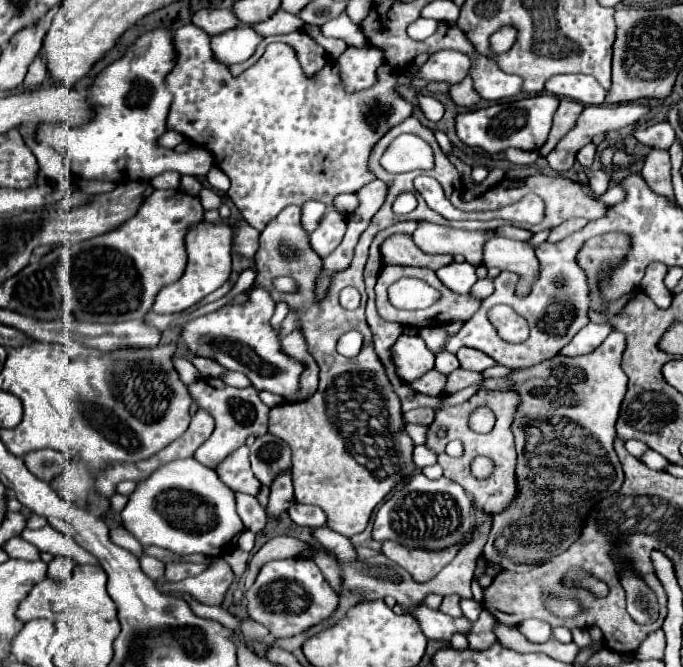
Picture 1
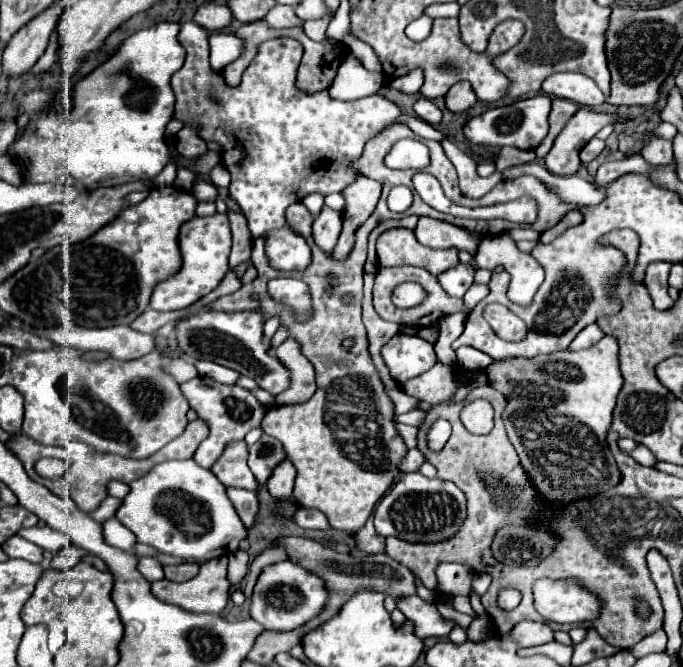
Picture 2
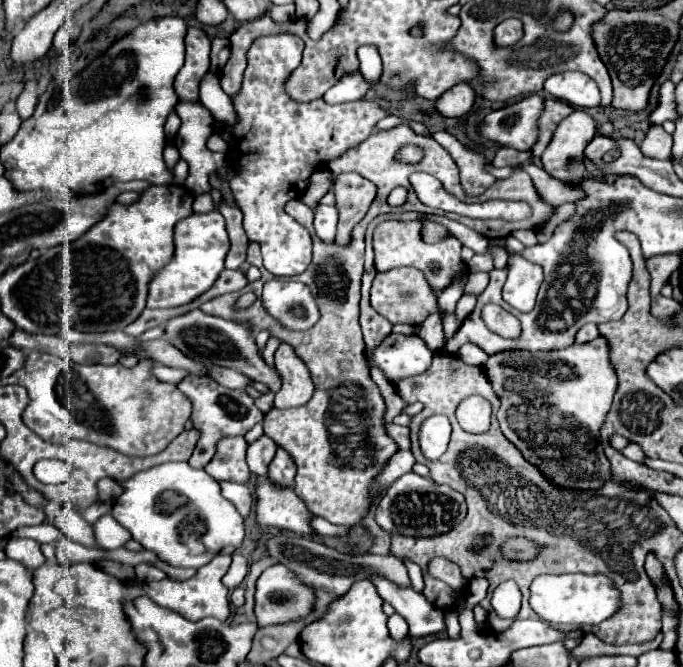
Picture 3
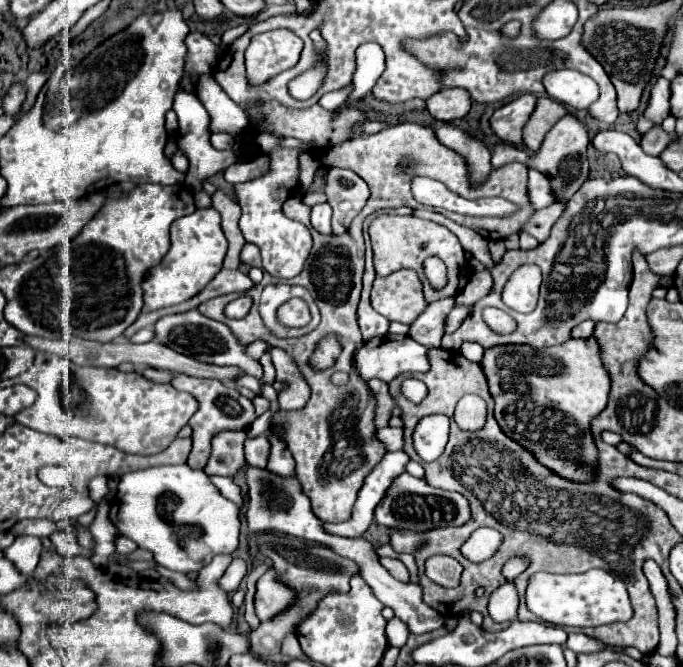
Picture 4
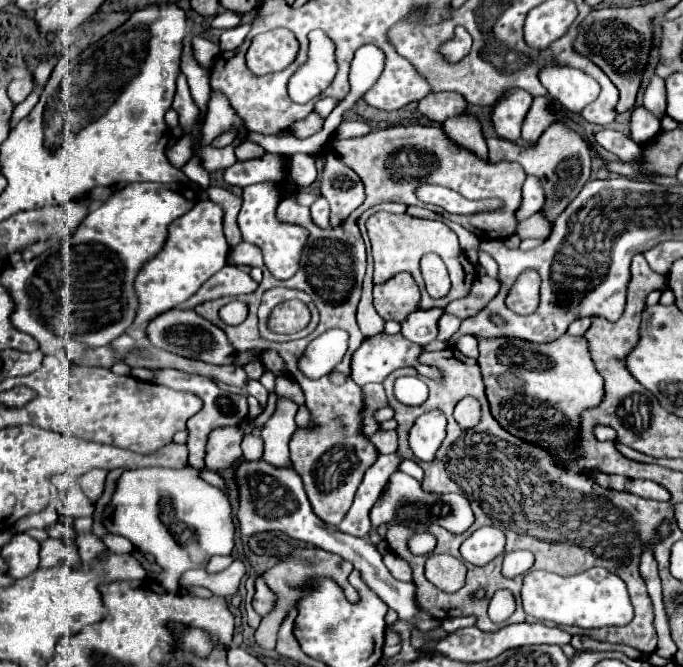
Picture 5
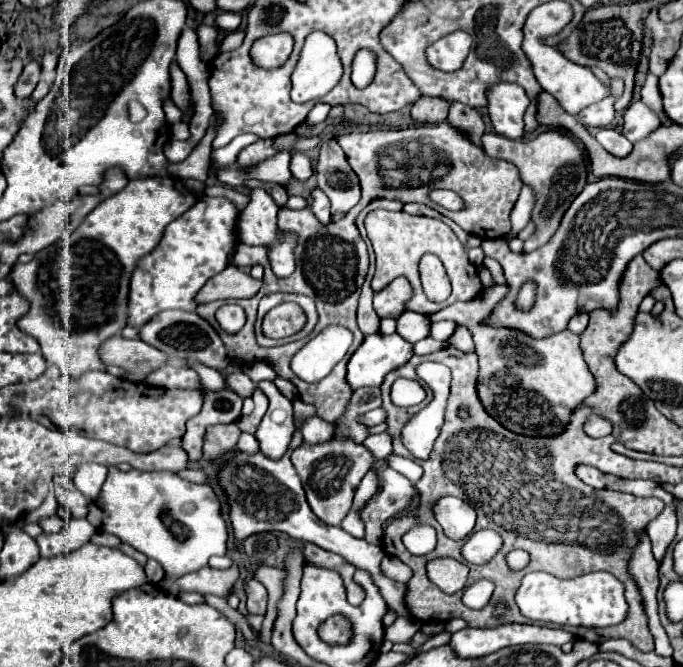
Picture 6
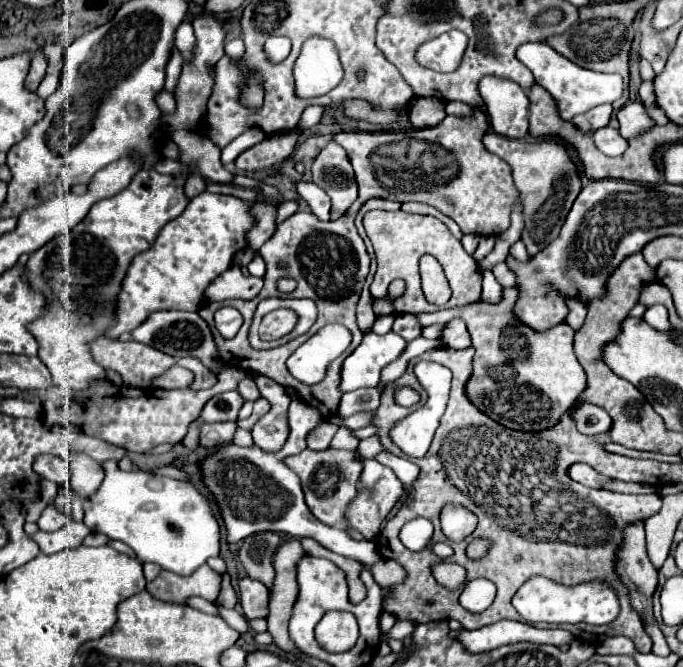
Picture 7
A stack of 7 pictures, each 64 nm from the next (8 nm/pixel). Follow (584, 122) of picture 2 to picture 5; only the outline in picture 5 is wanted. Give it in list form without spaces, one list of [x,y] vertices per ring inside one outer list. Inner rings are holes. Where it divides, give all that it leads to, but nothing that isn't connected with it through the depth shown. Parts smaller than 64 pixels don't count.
[[[566,120],[554,122],[540,136],[538,144],[534,144],[534,146],[524,146],[524,144],[502,140],[502,138],[490,138],[488,140],[488,150],[490,150],[490,158],[496,158],[496,162],[500,162],[500,160],[518,162],[526,170],[526,174],[534,174],[544,182],[544,190],[546,190],[546,206],[544,208],[546,208],[548,218],[552,222],[576,198],[580,188],[590,178],[592,160],[590,160],[588,142],[584,140],[582,132],[572,128]]]

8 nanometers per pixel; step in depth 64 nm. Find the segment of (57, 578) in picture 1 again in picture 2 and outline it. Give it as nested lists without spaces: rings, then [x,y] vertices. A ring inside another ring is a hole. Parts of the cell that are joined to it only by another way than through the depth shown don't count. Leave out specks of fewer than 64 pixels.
[[[68,546],[68,548],[60,550],[60,552],[54,556],[54,560],[50,562],[50,568],[60,570],[60,572],[68,572],[68,570],[72,570],[72,568],[80,562],[80,558],[82,558],[84,554],[88,554],[88,552],[84,552],[82,548],[76,548],[76,546]]]

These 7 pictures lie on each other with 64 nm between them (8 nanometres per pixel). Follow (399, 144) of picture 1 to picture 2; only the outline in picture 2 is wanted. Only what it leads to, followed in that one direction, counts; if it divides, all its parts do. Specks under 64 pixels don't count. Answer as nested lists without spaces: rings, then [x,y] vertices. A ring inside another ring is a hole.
[[[402,138],[398,140],[388,156],[384,158],[384,164],[392,170],[402,170],[402,168],[426,168],[430,164],[430,150],[424,142],[412,140],[412,138]]]

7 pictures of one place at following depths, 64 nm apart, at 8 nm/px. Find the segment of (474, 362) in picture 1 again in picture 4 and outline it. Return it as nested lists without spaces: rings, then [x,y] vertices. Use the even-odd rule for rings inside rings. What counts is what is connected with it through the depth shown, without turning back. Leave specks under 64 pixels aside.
[[[464,342],[462,348],[460,348],[460,354],[462,354],[466,360],[470,360],[470,362],[480,364],[480,360],[482,360],[482,356],[484,356],[484,348],[480,348],[480,344],[476,344],[476,342]]]

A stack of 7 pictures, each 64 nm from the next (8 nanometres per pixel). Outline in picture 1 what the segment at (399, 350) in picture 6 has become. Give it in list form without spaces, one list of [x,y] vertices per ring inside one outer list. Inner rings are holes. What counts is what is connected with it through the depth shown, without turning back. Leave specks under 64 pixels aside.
[[[402,334],[392,346],[392,356],[400,378],[406,382],[414,382],[434,368],[434,352],[428,352],[428,346],[420,336]]]

